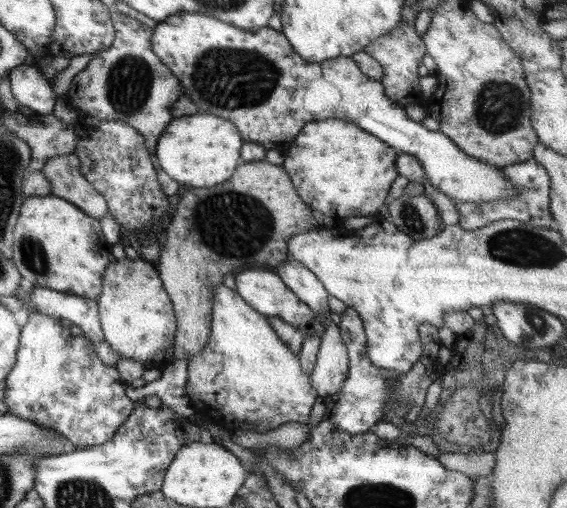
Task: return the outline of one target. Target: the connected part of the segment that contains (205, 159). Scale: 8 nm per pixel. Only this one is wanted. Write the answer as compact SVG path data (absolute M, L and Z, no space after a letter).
M203 112L197 116L177 118L165 127L157 141L157 168L179 184L187 184L193 188L209 188L233 176L235 166L242 163L239 156L244 142L239 130L231 122L213 114Z

